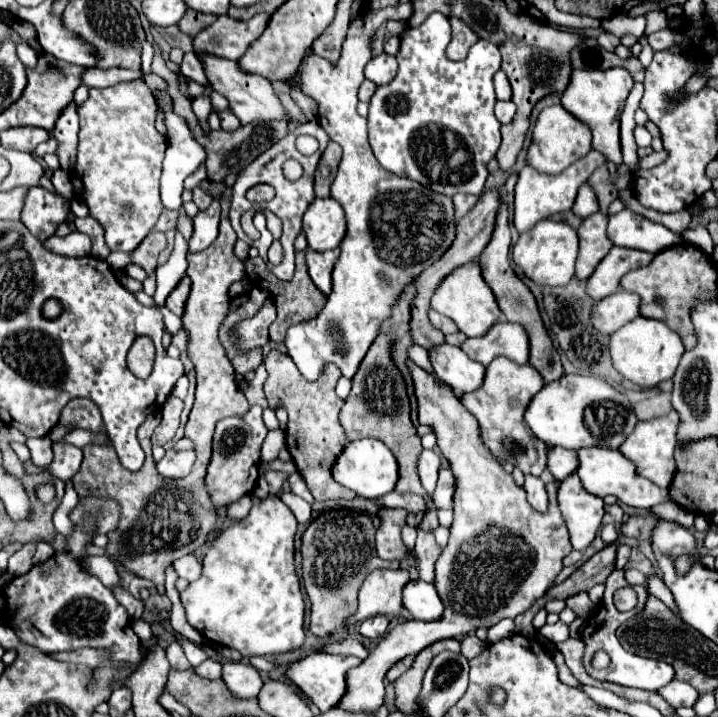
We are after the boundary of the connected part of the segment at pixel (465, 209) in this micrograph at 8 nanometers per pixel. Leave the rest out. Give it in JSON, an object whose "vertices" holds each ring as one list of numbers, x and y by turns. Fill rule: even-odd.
{"vertices":[[456,194,452,200,454,200,456,218,462,218,464,214,468,214,474,208,474,204,478,202,478,198,476,196,470,196,470,194]]}

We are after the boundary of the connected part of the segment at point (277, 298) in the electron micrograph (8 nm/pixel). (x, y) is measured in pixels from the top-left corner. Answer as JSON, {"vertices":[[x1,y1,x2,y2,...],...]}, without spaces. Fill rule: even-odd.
{"vertices":[[296,252,296,272,294,272,294,278,290,282,284,282,277,279,274,274,270,274,270,270,266,268,264,262,260,262,258,258,252,258,254,262,248,264,246,272,250,276,250,280,258,286,258,288,266,288,272,298,274,298,274,304,278,308,278,318,276,322,270,326,270,340,274,340,276,344,284,344,284,338,286,338,286,332,290,326,294,324,300,324,304,320,310,320,314,316,320,314,320,310,324,308,326,304,326,296,322,292,318,292,318,288,314,286,314,282,310,280,308,276,308,270,306,270,306,262,304,262,304,252],[260,262,260,270,258,270,258,264],[268,275,270,278,268,278]]}

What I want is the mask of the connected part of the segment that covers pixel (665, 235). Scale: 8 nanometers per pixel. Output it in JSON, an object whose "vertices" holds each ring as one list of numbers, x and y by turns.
{"vertices":[[627,209,608,216,608,238,616,246,652,254,676,244,676,234,666,226]]}

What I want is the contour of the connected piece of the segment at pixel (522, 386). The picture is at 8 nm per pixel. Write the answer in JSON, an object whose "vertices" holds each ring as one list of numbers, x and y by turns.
{"vertices":[[494,358,490,366,486,366,484,382,478,390,462,394,460,402,476,416,480,424,482,444,490,450,490,454,498,462,510,462,514,458,514,466,522,470,522,474,540,476,546,468,546,446,532,434,528,424,524,422,524,410,532,396,544,386,542,376,530,364,518,366,506,358]]}

